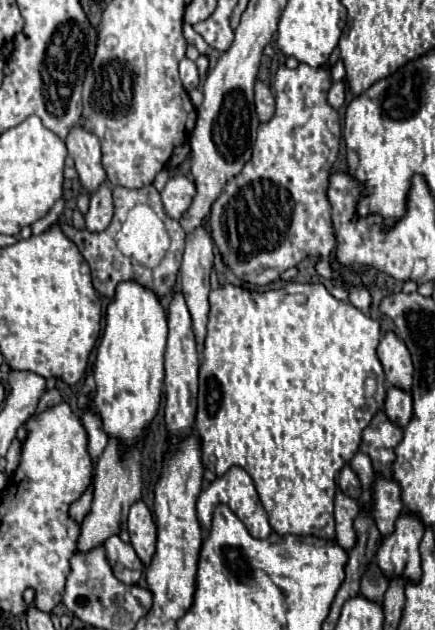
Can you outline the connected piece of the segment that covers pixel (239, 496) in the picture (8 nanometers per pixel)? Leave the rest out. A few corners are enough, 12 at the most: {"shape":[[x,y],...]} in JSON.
{"shape":[[229,468],[197,498],[205,530],[221,502],[253,538],[271,534],[251,476]]}

